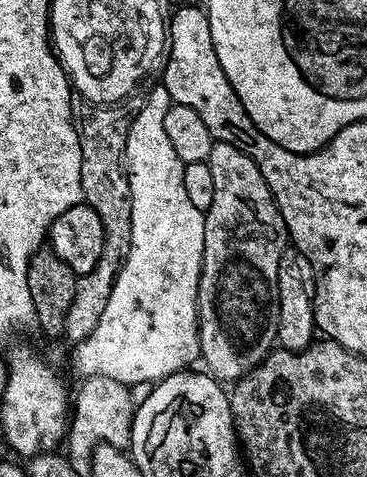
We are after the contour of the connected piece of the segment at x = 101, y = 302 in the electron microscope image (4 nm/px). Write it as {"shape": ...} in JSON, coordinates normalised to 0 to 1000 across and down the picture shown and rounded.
{"shape":[[[213,195],[193,201],[196,258],[215,283],[215,306],[223,310],[223,394],[229,421],[278,461],[283,480],[283,518],[267,553],[243,574],[210,589],[202,612],[202,637],[180,654],[180,679],[172,706],[188,709],[196,721],[234,713],[300,629],[311,587],[354,528],[360,501],[360,463],[354,461],[354,386],[349,384],[349,338],[343,335],[343,289],[360,258],[357,229],[332,218],[270,218],[237,214]]]}

